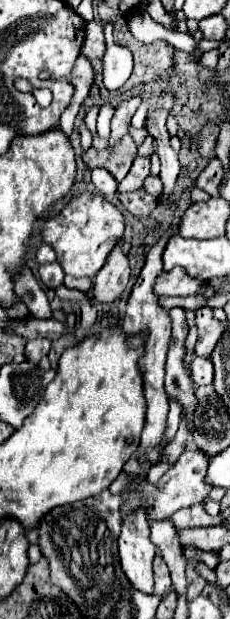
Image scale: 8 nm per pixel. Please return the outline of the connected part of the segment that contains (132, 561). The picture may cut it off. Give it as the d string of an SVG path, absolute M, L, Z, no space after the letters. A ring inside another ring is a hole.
M143 515L127 519L119 535L119 563L125 577L137 591L153 593L151 563L157 547L149 539L149 525L143 523Z

